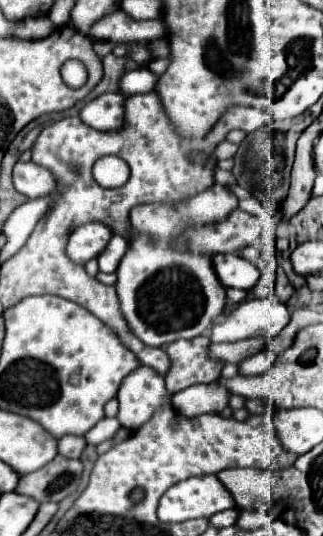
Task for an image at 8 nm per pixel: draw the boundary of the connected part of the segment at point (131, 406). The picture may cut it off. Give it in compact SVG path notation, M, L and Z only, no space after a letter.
M140 366L124 378L118 390L118 402L118 420L124 428L136 430L170 402L170 394L164 386L164 378L156 374L156 370Z

